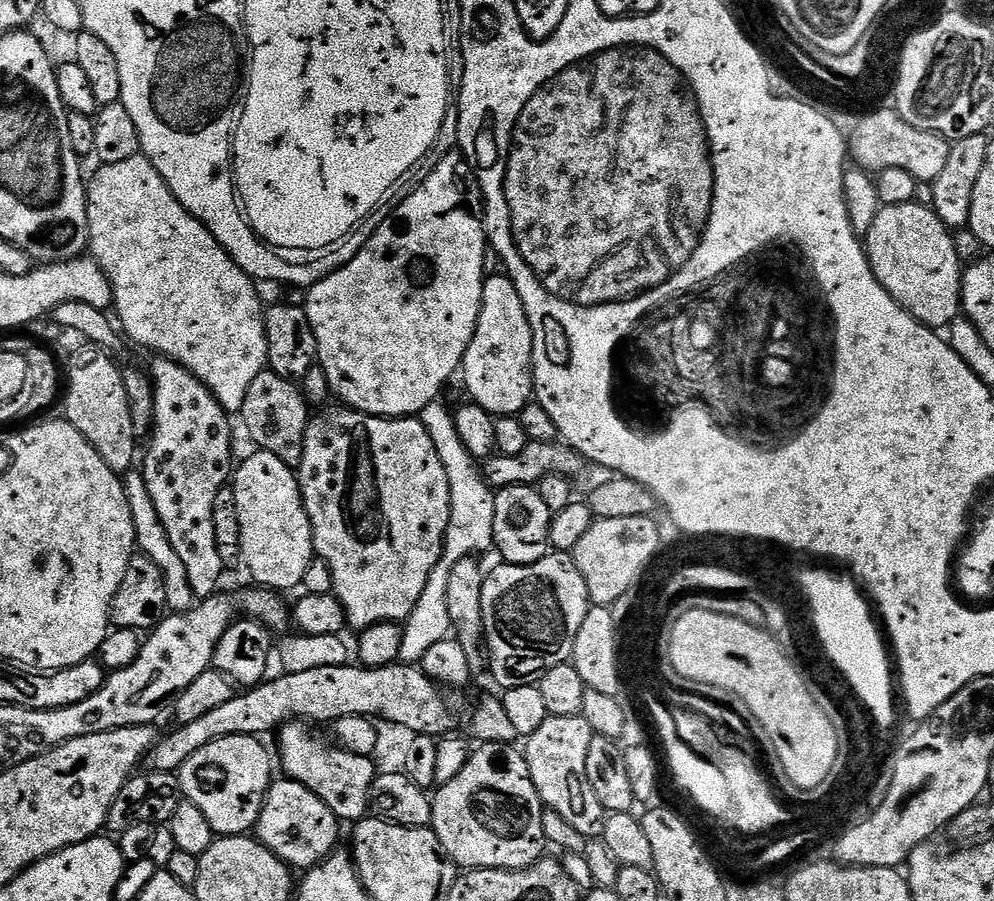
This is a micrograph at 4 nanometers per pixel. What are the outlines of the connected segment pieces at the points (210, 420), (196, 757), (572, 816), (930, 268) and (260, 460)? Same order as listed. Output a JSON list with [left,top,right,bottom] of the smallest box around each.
[[142,355,234,601],[178,736,274,837],[523,714,606,838],[866,202,964,330],[230,452,314,590]]

